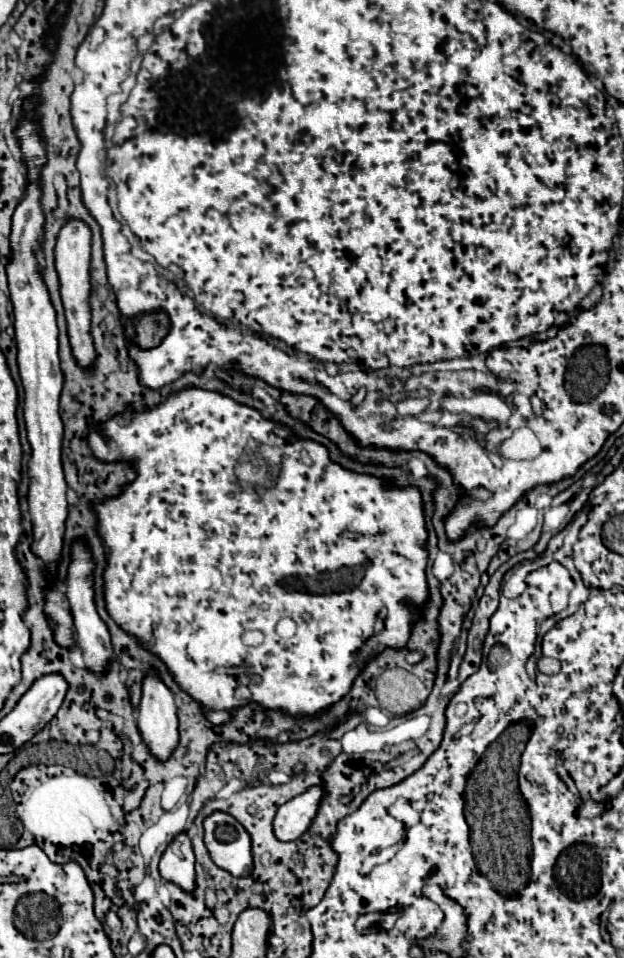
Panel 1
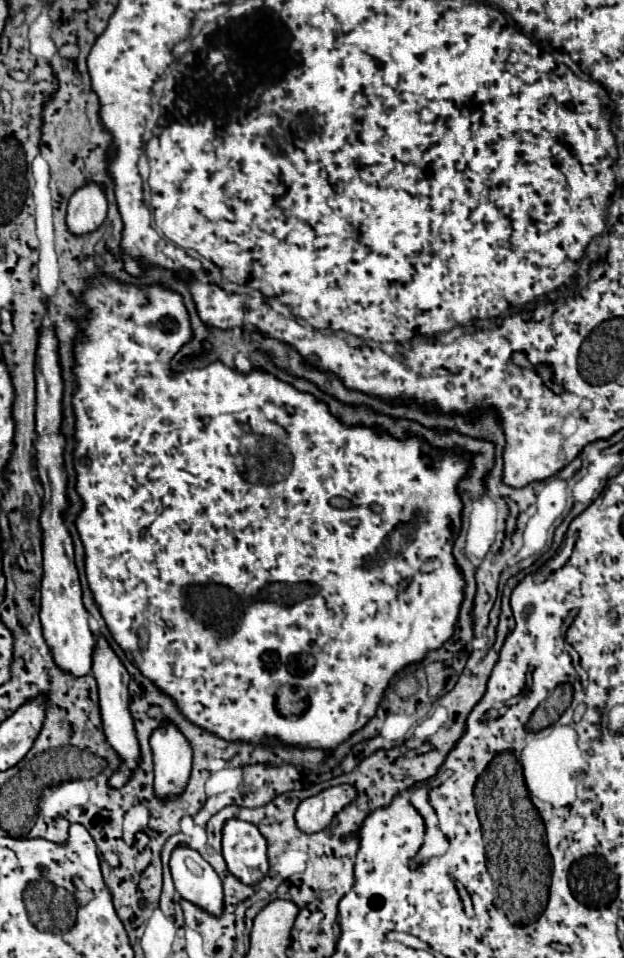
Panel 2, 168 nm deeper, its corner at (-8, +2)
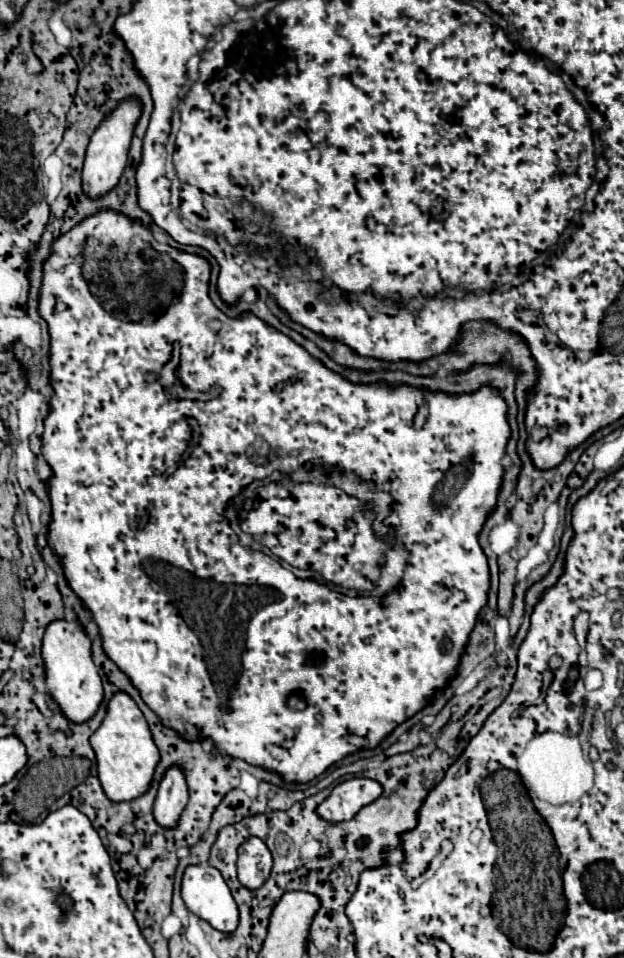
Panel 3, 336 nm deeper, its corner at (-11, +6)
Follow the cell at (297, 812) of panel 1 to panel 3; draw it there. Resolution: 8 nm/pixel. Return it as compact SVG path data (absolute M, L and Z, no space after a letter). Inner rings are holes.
M352 778L338 784L332 794L318 806L318 814L328 822L350 820L358 814L358 810L384 792L382 784L370 778Z

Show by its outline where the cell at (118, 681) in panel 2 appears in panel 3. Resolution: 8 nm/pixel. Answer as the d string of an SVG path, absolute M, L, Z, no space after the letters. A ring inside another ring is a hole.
M114 694L102 726L90 736L90 744L96 752L98 778L112 802L130 802L148 792L154 770L160 762L160 752L152 740L146 718L128 694Z

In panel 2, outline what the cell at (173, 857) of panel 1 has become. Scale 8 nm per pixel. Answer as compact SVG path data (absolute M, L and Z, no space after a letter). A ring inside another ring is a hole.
M177 846L171 854L169 866L175 888L181 898L201 906L209 914L221 914L223 908L221 880L197 850L189 846Z

